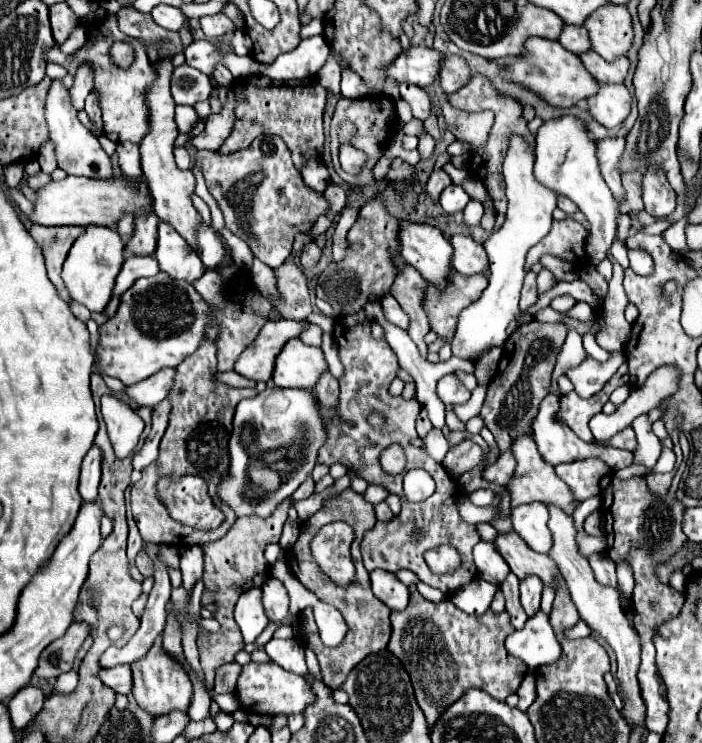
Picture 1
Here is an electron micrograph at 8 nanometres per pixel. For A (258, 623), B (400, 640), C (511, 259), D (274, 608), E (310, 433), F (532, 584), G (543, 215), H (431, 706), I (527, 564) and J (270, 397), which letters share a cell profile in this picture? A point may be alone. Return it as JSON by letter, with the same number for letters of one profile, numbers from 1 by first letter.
{"A":1,"B":2,"C":3,"D":4,"E":5,"F":6,"G":3,"H":2,"I":7,"J":5}

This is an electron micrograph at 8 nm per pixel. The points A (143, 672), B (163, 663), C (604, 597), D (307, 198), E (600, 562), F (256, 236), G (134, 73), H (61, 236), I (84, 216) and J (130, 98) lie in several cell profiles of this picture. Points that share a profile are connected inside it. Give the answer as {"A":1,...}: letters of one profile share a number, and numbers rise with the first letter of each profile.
{"A":1,"B":1,"C":2,"D":3,"E":4,"F":3,"G":5,"H":6,"I":7,"J":5}

